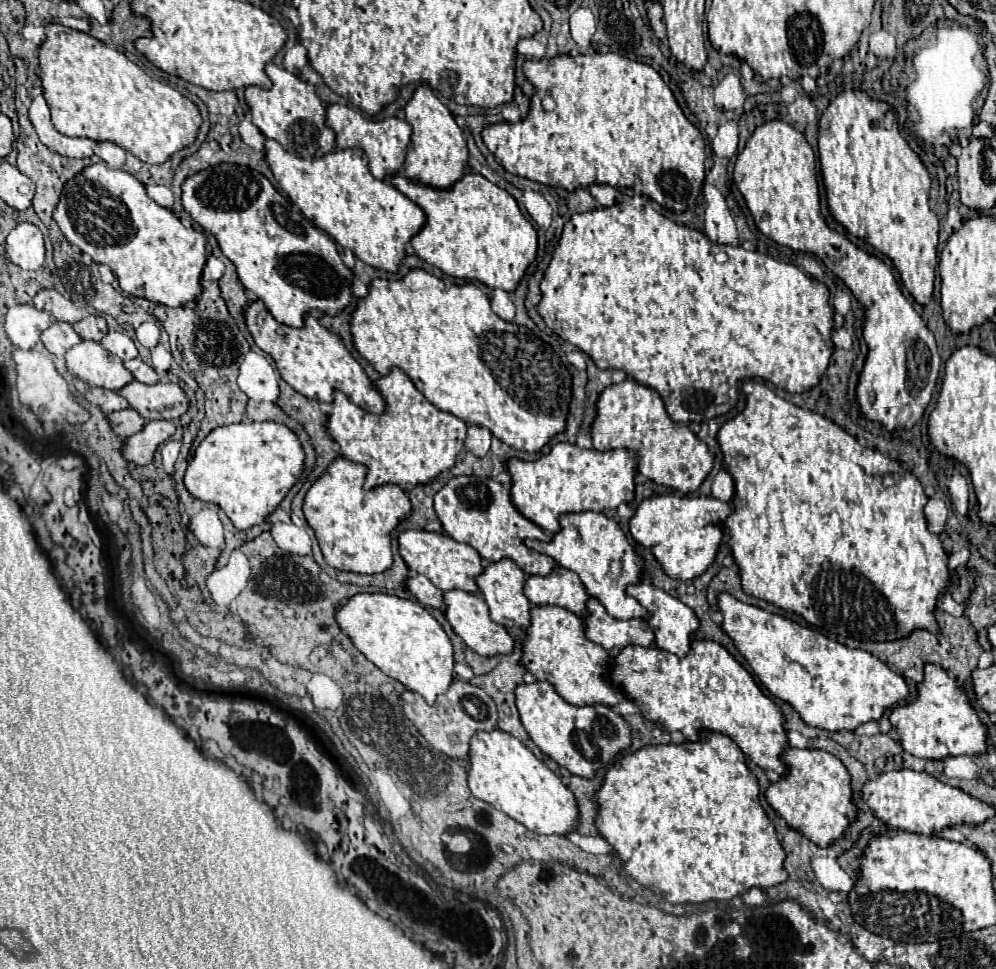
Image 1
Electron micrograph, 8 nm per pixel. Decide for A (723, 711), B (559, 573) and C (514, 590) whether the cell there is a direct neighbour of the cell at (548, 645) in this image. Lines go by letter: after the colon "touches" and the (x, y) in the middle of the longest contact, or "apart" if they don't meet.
A: touches (616, 682)
B: touches (561, 607)
C: touches (530, 618)

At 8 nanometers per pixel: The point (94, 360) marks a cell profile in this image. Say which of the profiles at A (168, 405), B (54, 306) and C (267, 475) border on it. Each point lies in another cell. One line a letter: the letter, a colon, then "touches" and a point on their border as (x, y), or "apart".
A: touches (125, 384)
B: apart
C: apart

